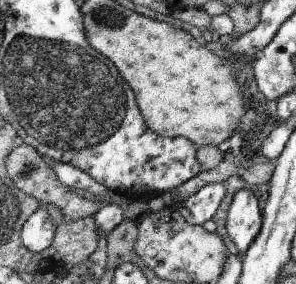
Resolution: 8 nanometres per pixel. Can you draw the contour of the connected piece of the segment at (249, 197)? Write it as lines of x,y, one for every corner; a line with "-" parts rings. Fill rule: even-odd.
247,188
235,192
227,214
226,229
231,242
237,246
241,255
251,246
262,224
257,194

